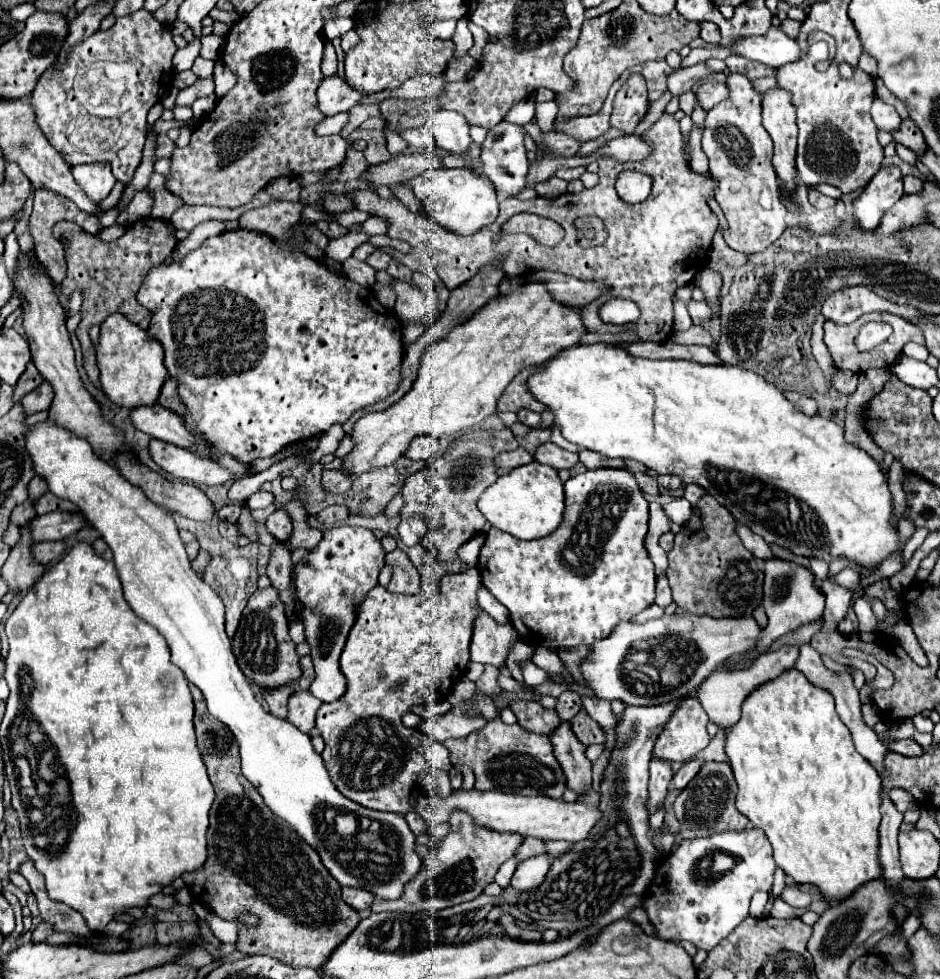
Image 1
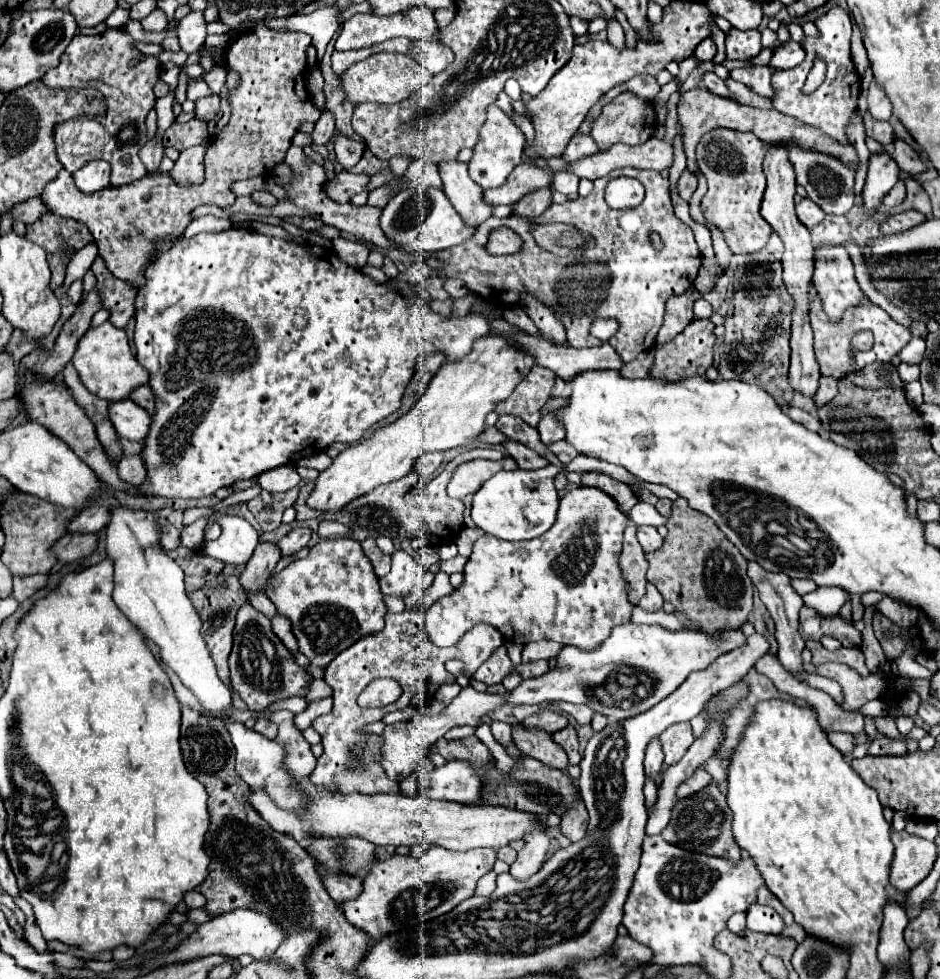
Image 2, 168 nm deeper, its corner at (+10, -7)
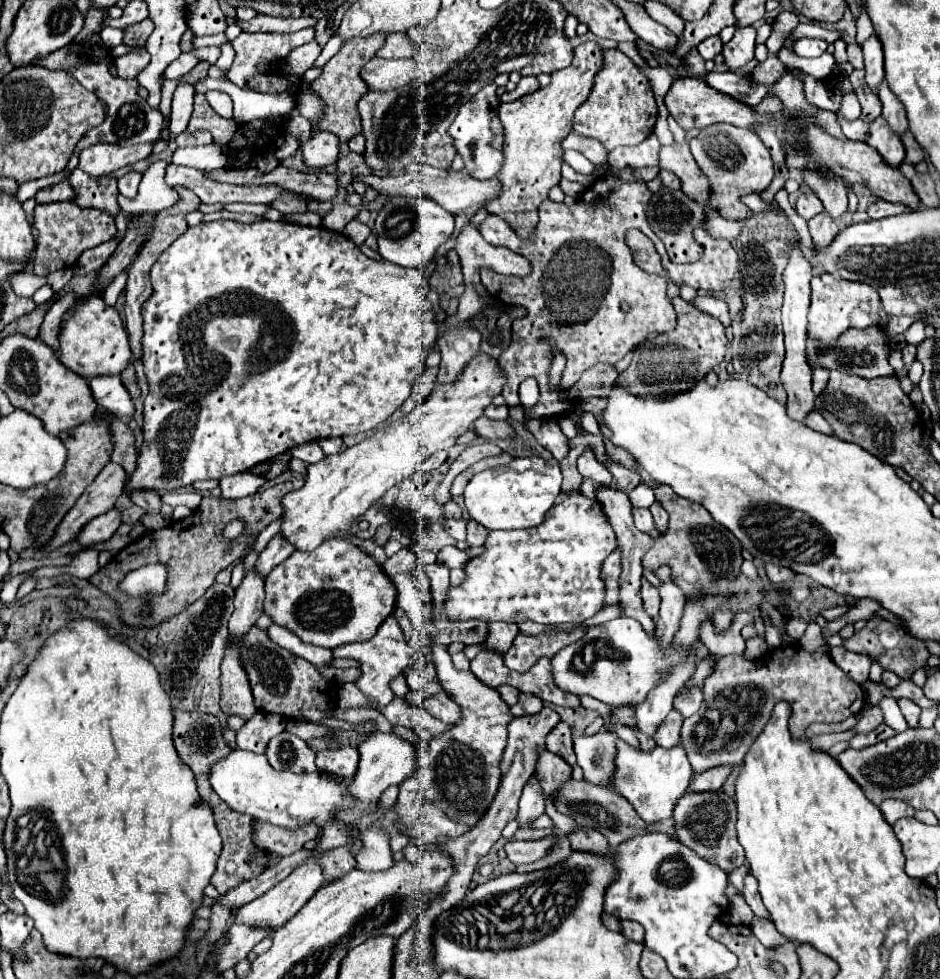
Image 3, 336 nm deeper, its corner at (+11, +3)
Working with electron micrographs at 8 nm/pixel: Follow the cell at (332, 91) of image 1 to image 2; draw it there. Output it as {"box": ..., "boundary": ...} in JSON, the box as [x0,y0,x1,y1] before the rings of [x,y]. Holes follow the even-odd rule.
{"box":[312,111,334,145],"boundary":[[[324,111],[320,121],[316,123],[316,129],[312,133],[312,143],[314,145],[328,145],[334,135],[334,115],[330,111]]]}

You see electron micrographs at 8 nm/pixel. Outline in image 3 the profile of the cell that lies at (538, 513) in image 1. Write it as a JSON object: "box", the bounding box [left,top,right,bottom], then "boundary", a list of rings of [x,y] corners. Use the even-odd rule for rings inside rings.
{"box":[465,455,561,529],"boundary":[[[539,455],[531,457],[517,457],[507,465],[491,467],[481,473],[477,473],[469,485],[465,487],[465,507],[477,523],[481,523],[487,529],[529,529],[537,527],[545,521],[545,513],[555,505],[557,495],[561,493],[561,469],[557,459],[543,459]]]}

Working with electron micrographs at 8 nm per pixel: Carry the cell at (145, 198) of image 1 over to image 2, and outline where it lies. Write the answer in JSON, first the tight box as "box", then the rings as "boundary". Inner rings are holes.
{"box":[62,242,99,288],"boundary":[[[95,242],[89,243],[77,251],[68,264],[62,286],[68,288],[76,279],[83,278],[99,255],[98,253],[98,246]]]}

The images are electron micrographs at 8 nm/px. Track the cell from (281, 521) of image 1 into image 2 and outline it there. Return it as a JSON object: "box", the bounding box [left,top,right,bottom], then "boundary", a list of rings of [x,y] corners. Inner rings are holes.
{"box":[240,543,280,593],"boundary":[[[260,543],[240,575],[240,585],[246,593],[258,593],[268,585],[268,579],[280,561],[280,551],[274,543]]]}

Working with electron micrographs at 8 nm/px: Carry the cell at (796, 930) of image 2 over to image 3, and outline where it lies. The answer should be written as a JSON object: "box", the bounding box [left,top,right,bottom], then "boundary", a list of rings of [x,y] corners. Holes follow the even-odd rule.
{"box":[751,919,789,947],"boundary":[[[753,919],[751,921],[751,927],[753,927],[753,933],[757,935],[757,939],[765,945],[765,947],[777,947],[777,945],[783,945],[787,943],[789,939],[777,931],[777,927],[773,925],[771,919]]]}

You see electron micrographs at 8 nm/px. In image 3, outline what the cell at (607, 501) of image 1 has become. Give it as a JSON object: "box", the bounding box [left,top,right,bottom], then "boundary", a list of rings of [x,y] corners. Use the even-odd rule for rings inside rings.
{"box":[443,491,617,625],"boundary":[[[573,491],[561,503],[553,505],[549,509],[549,517],[537,527],[519,531],[489,531],[483,543],[483,553],[465,563],[465,579],[459,585],[449,587],[443,611],[449,621],[481,619],[487,623],[535,621],[543,625],[583,625],[585,619],[591,619],[603,607],[603,595],[607,589],[601,579],[601,567],[615,547],[617,535],[603,505],[585,497],[581,491]]]}

